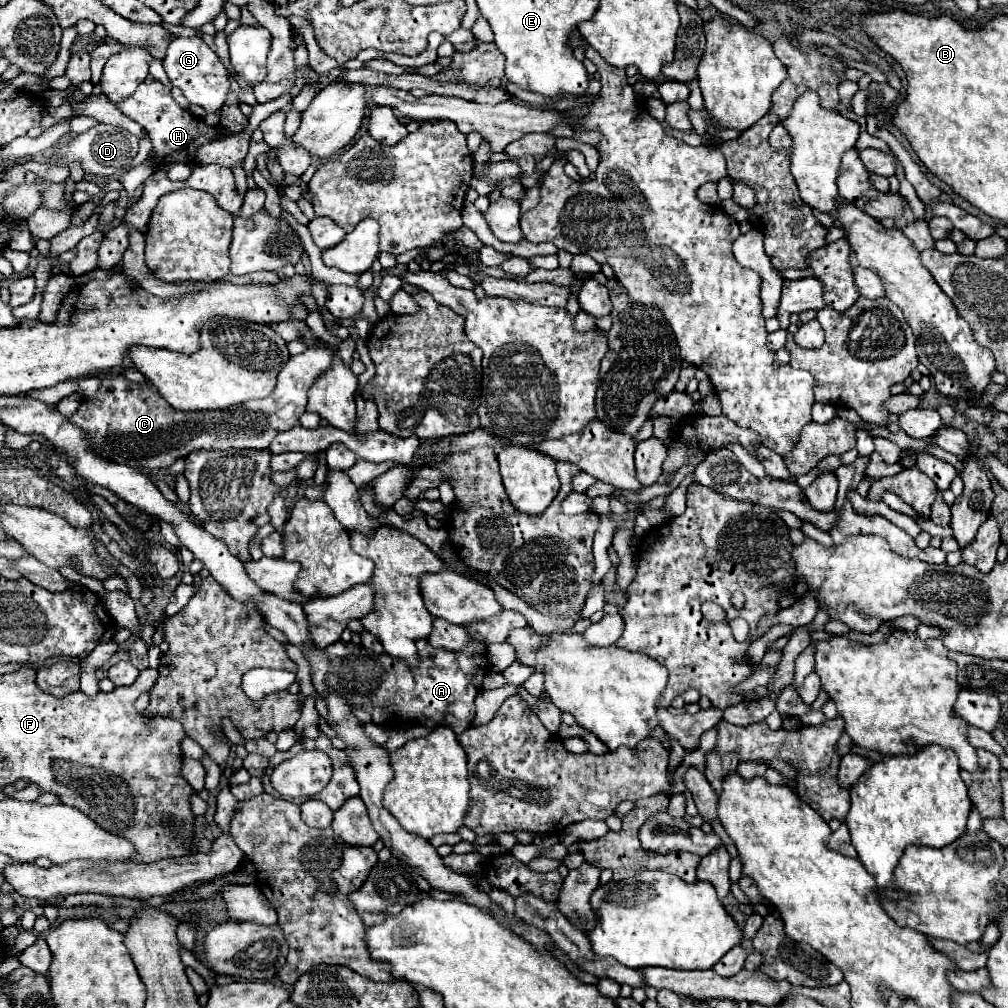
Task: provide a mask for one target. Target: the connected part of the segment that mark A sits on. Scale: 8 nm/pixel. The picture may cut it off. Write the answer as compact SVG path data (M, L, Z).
M426 639L418 641L420 665L418 669L410 669L406 661L394 661L386 653L372 653L370 649L354 643L334 643L326 647L326 655L330 657L330 673L326 673L326 681L330 681L330 689L338 689L342 697L350 697L350 705L362 709L372 715L372 723L384 725L386 715L396 717L400 723L418 721L418 719L442 719L442 725L454 729L460 735L474 719L474 697L482 689L484 677L490 672L488 647L486 643L474 643L470 649L462 649L462 653L450 653L448 649L434 649Z

